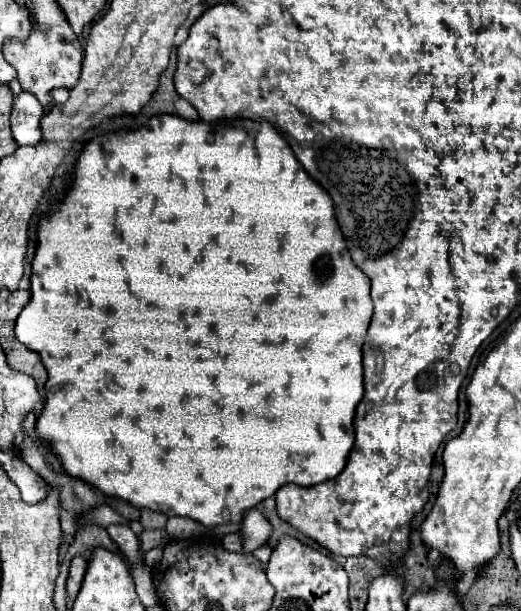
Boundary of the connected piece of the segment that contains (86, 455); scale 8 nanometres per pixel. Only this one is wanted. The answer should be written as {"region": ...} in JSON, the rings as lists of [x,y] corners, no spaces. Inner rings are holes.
{"region":[[[158,114],[150,118],[150,124],[132,130],[132,132],[116,132],[108,136],[96,136],[92,138],[86,148],[82,150],[74,178],[72,188],[66,196],[66,200],[48,212],[44,220],[38,226],[38,248],[32,262],[32,286],[30,286],[30,302],[24,306],[16,320],[16,338],[30,350],[38,352],[42,356],[42,362],[48,370],[48,382],[46,382],[46,404],[36,420],[36,436],[50,444],[54,456],[62,464],[68,476],[84,480],[92,488],[100,490],[108,498],[124,500],[132,504],[134,508],[148,508],[166,516],[184,516],[198,524],[202,524],[206,530],[212,530],[216,526],[228,524],[228,522],[240,522],[244,512],[254,508],[258,502],[266,500],[268,496],[274,496],[274,492],[284,484],[298,484],[298,486],[314,486],[326,480],[336,478],[342,468],[346,466],[346,456],[352,450],[354,444],[354,414],[356,406],[364,396],[364,382],[362,382],[362,344],[364,336],[372,318],[372,300],[370,300],[370,280],[358,270],[346,250],[344,236],[338,228],[336,216],[334,216],[334,204],[328,196],[328,192],[316,182],[310,180],[302,164],[298,164],[296,156],[292,154],[286,140],[278,134],[276,128],[272,128],[266,122],[252,122],[252,120],[234,120],[230,126],[212,126],[208,122],[190,122],[174,114]]]}

